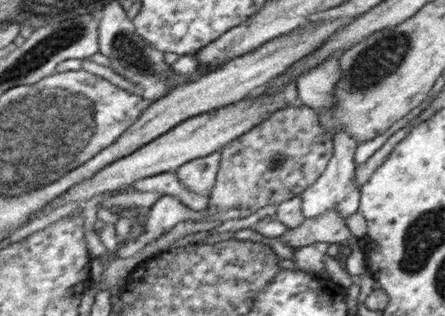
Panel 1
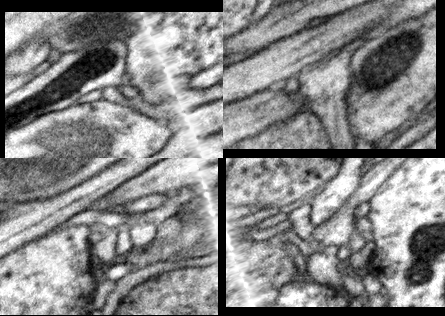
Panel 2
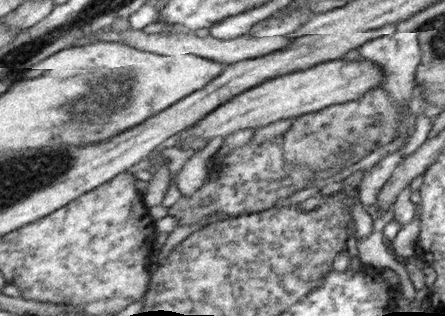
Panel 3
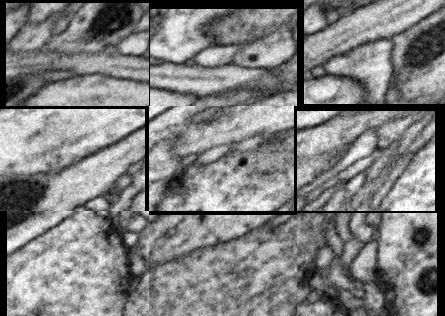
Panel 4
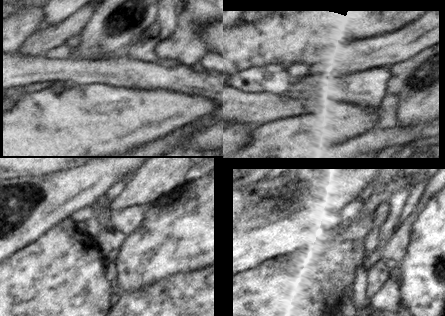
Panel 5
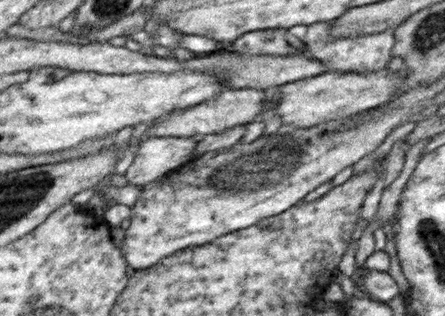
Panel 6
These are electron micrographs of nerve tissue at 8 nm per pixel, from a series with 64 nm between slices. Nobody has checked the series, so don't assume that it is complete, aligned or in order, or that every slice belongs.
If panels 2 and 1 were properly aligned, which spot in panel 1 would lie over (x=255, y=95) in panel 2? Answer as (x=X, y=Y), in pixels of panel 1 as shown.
(x=254, y=90)

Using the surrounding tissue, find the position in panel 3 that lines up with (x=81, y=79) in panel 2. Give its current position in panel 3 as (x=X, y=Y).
(x=95, y=17)

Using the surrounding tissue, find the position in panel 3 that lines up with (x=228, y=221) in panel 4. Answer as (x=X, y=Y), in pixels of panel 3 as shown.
(x=263, y=192)

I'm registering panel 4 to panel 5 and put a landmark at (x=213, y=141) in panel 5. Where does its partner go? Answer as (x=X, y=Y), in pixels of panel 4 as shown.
(x=201, y=122)

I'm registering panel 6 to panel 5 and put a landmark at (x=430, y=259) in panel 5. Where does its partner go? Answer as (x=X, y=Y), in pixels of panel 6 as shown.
(x=416, y=223)

